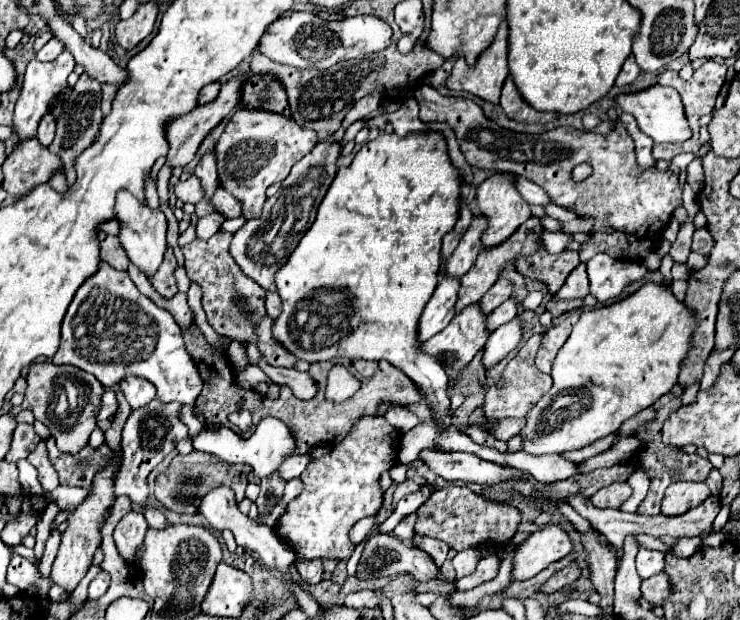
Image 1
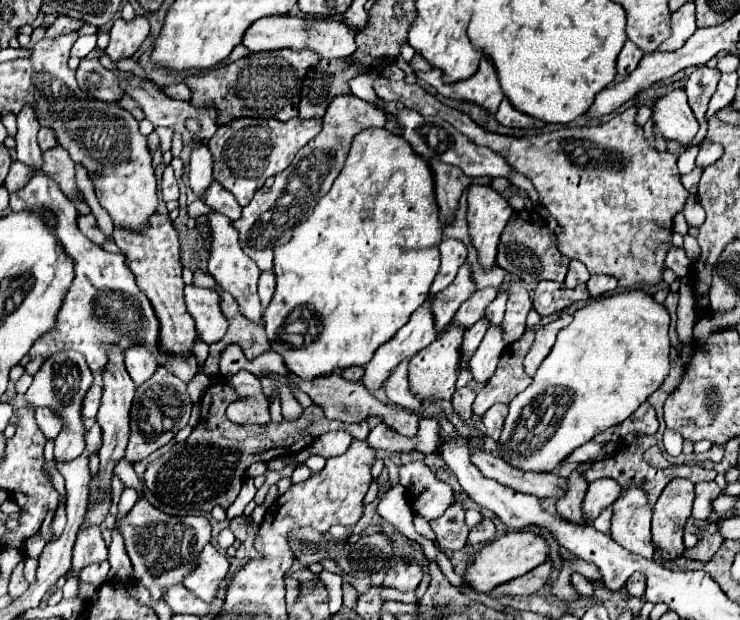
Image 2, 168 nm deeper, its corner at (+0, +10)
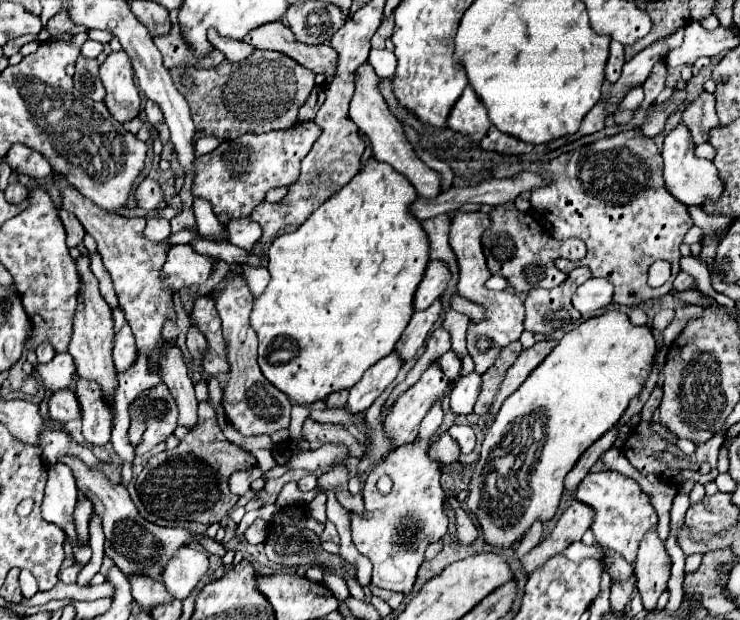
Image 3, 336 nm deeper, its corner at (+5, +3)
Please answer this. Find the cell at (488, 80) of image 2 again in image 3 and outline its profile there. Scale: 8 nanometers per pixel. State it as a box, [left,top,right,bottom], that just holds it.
[447,85,491,143]

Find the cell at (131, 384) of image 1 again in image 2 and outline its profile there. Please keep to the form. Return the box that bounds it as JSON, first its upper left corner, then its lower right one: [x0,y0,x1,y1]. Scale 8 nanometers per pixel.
[124,346,158,386]

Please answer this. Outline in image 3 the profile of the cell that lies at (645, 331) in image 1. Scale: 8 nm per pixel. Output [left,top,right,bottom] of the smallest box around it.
[467,311,657,545]

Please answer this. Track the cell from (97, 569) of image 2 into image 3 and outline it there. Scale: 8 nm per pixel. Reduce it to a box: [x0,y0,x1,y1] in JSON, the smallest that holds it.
[59,563,81,583]

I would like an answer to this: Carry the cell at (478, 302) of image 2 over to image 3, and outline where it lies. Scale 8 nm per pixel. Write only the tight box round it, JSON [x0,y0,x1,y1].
[387,327,451,409]

